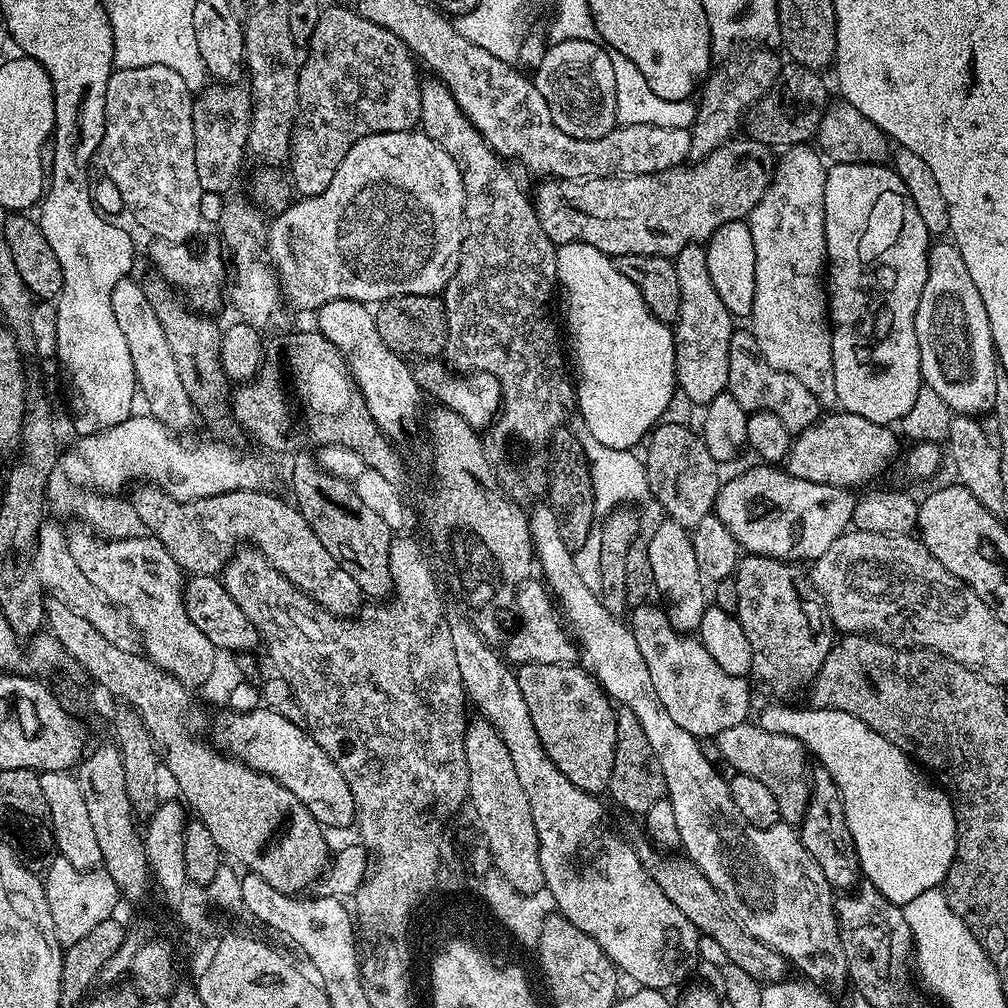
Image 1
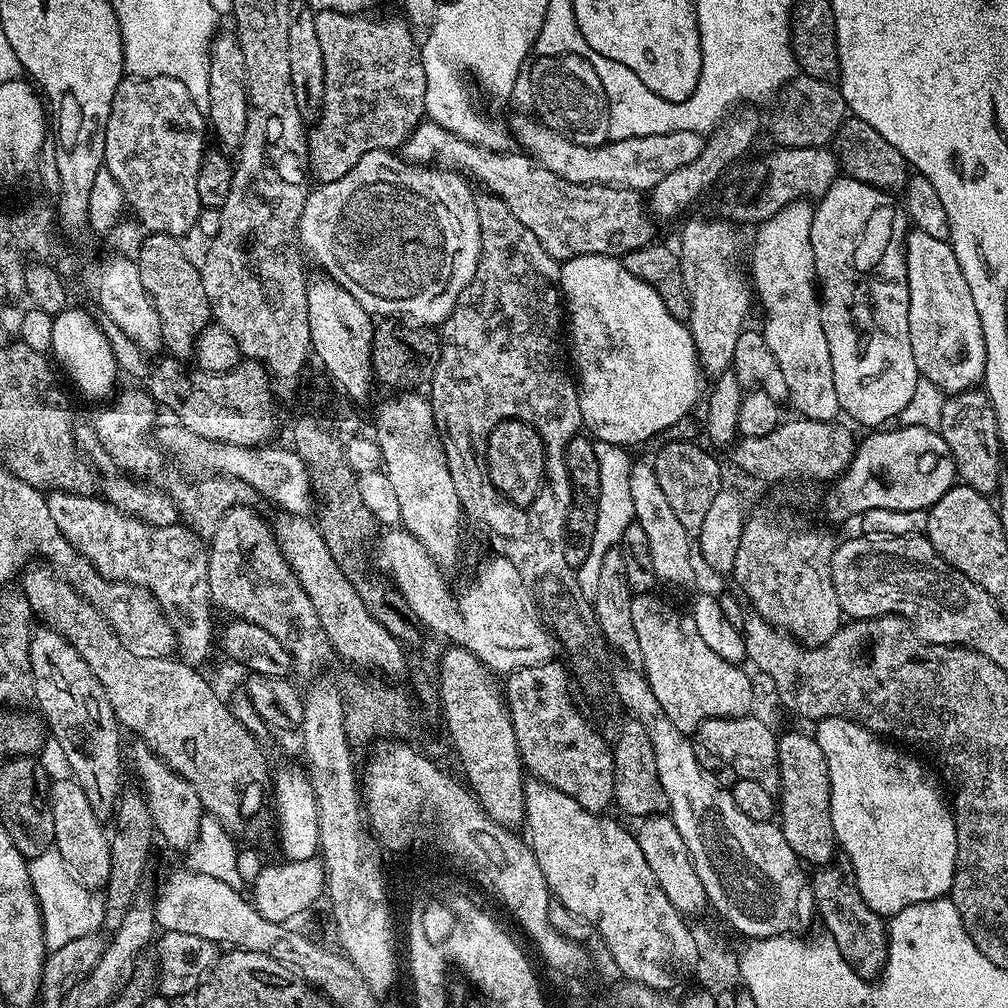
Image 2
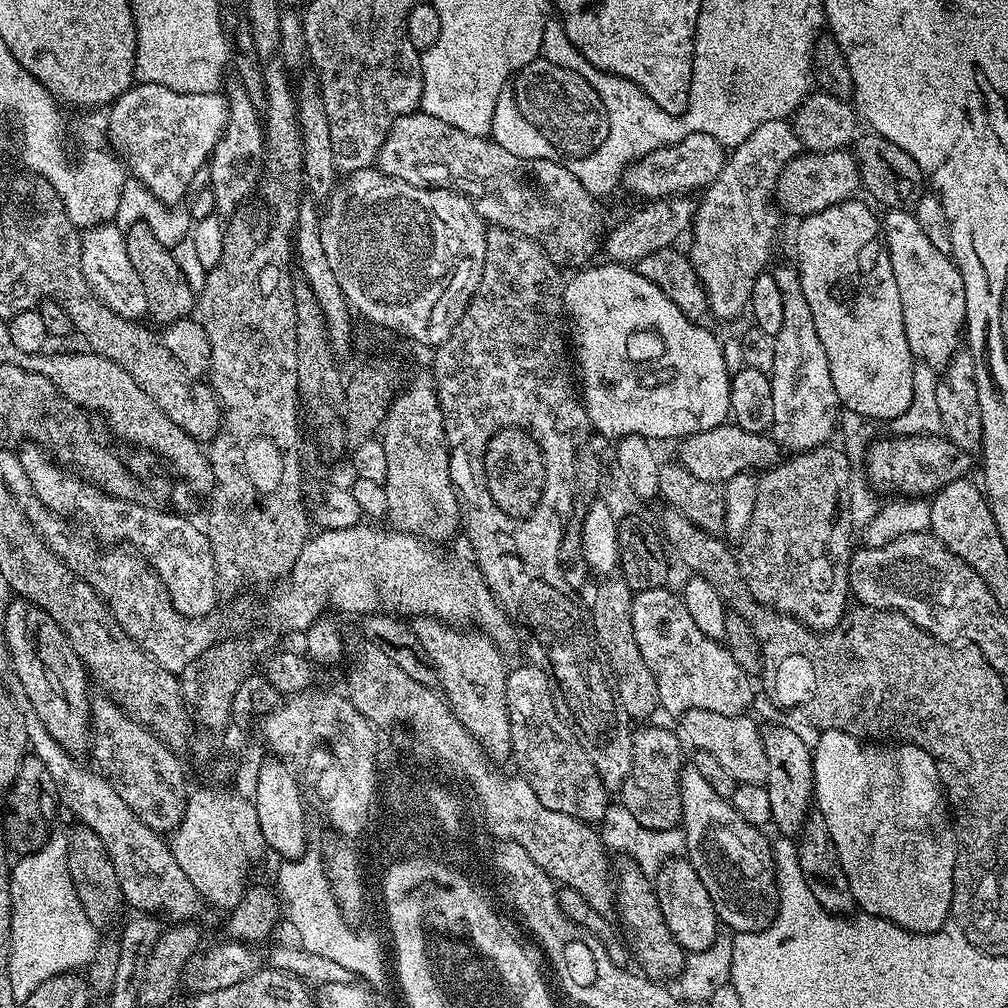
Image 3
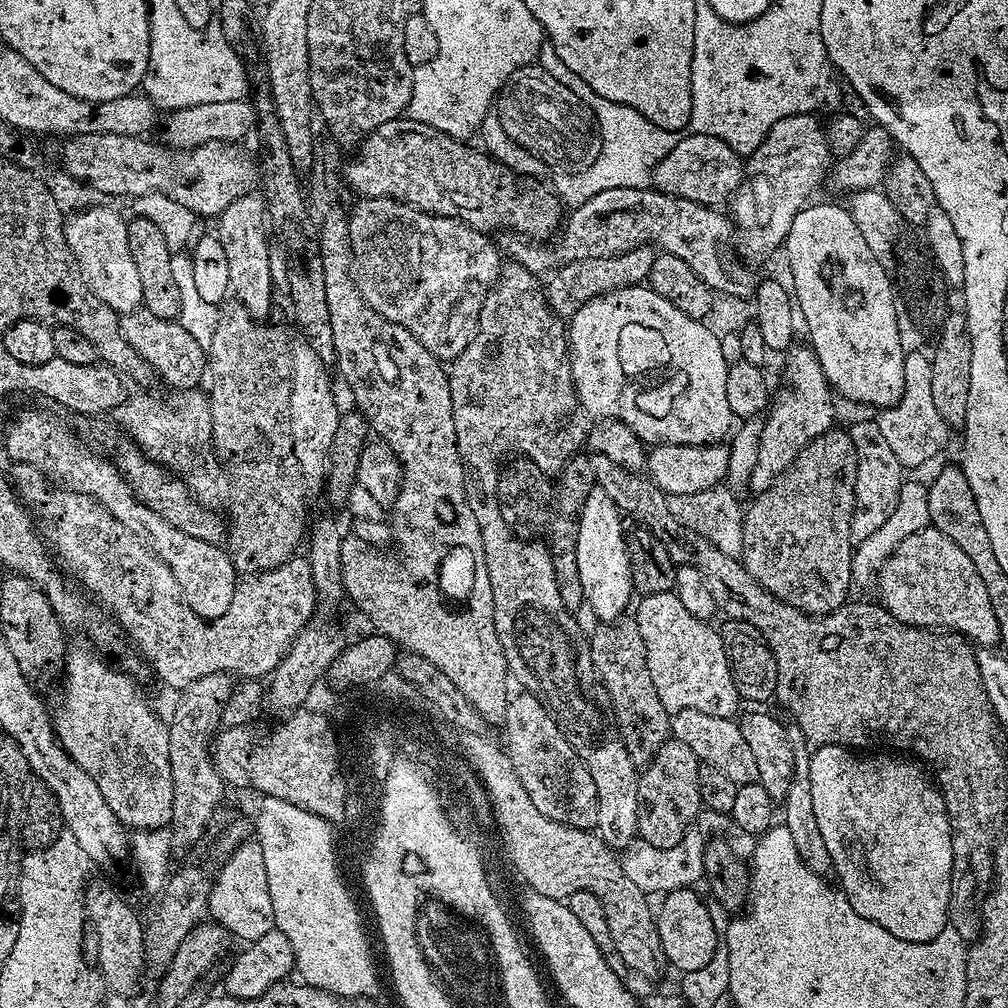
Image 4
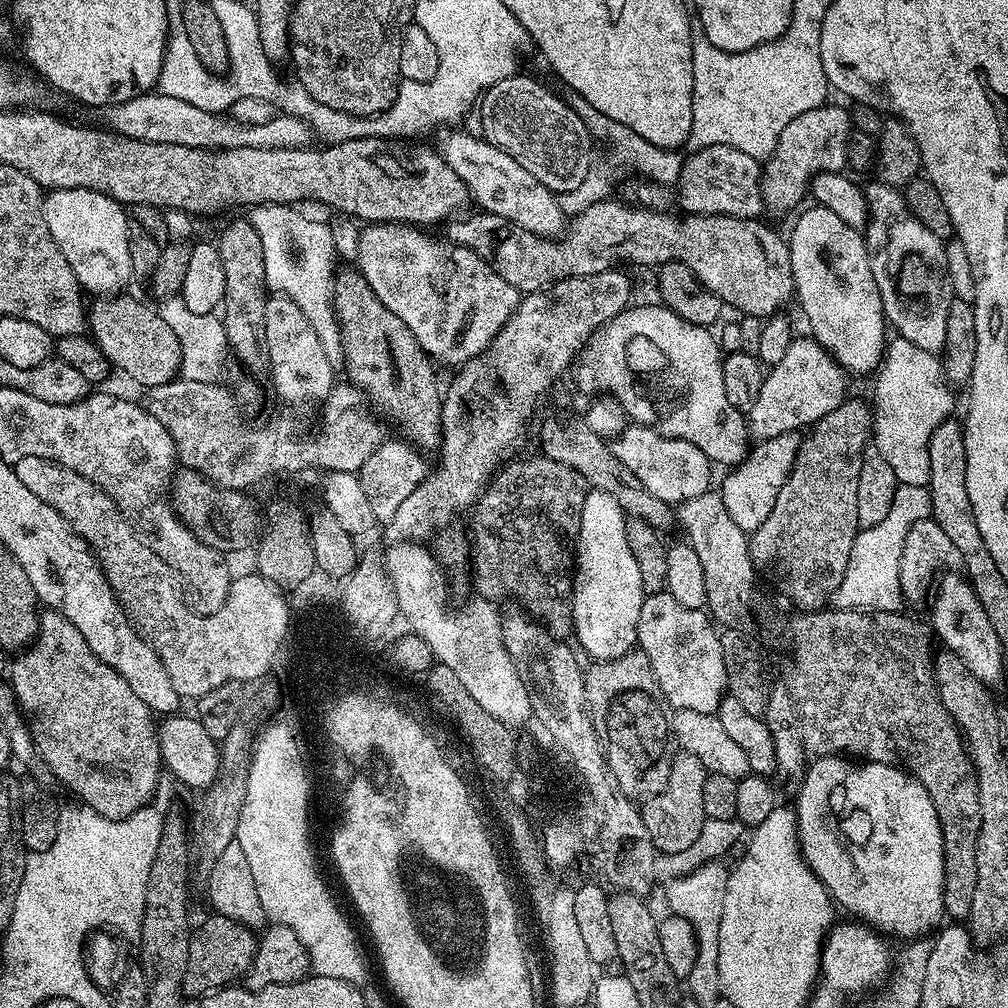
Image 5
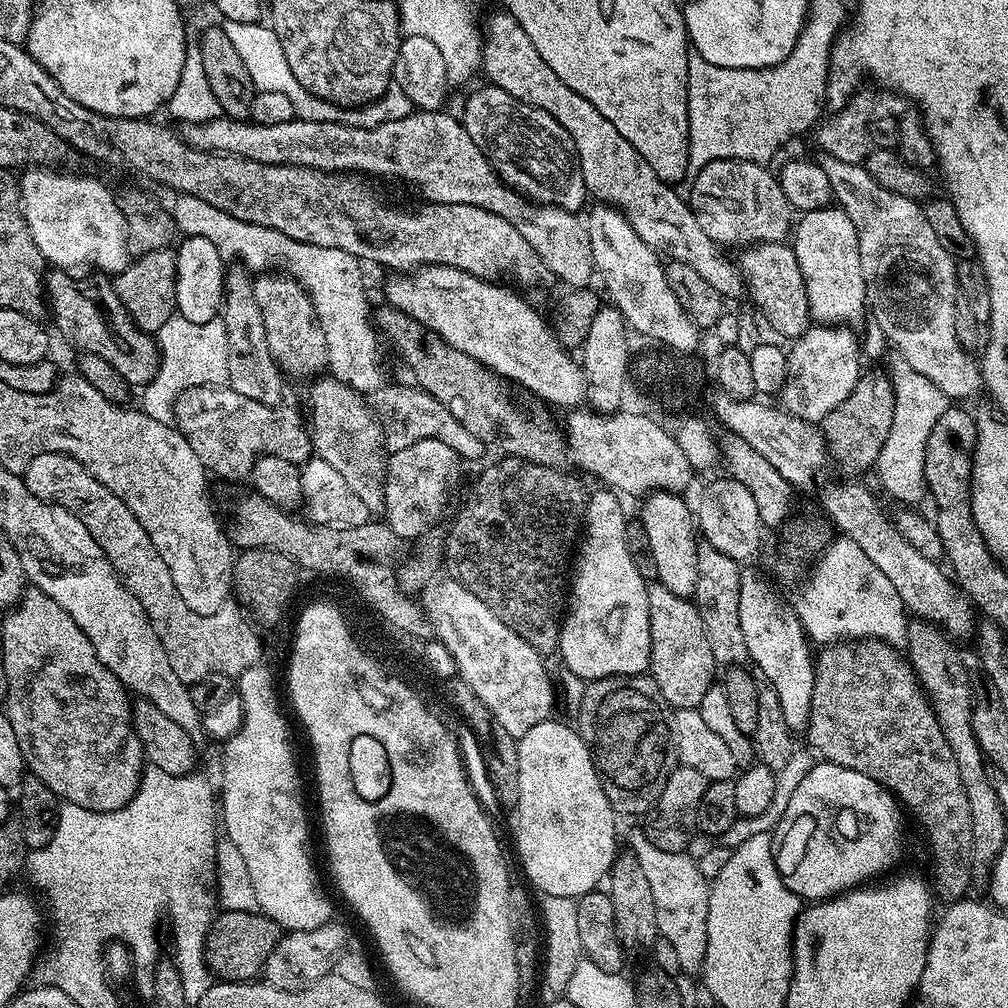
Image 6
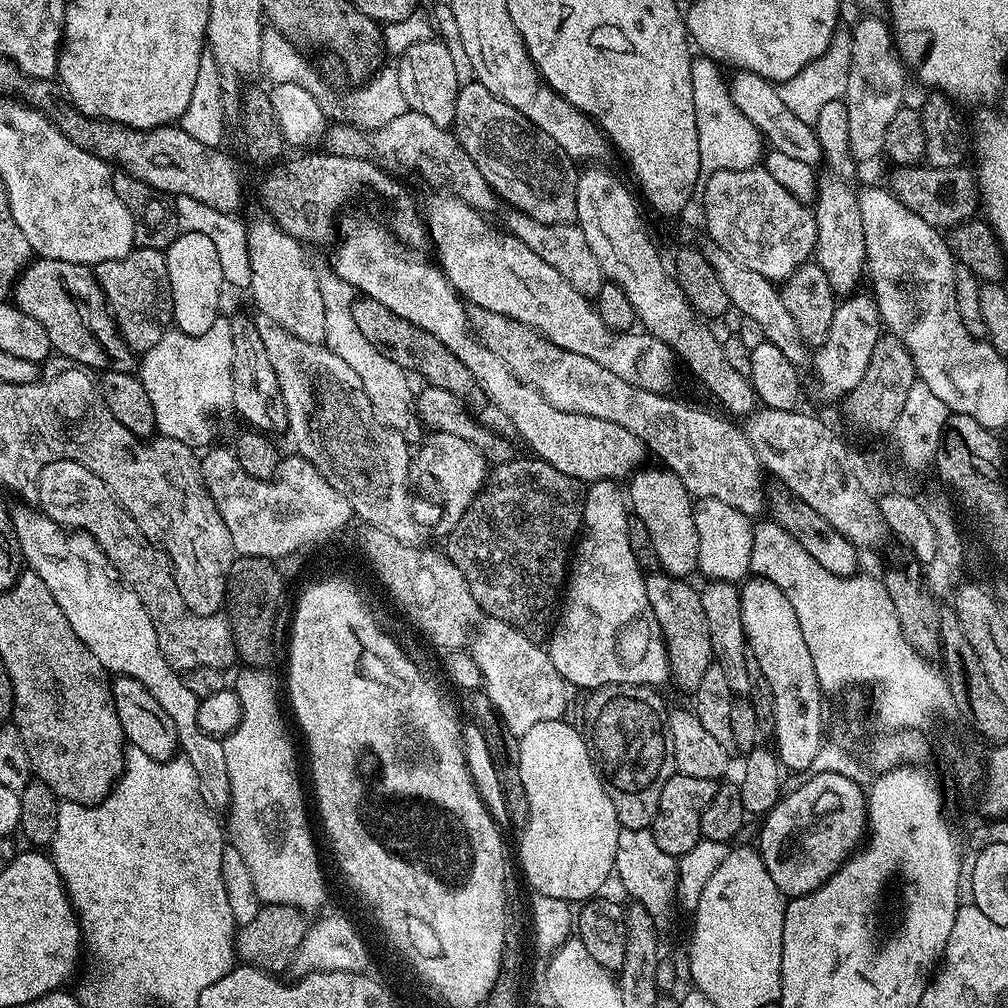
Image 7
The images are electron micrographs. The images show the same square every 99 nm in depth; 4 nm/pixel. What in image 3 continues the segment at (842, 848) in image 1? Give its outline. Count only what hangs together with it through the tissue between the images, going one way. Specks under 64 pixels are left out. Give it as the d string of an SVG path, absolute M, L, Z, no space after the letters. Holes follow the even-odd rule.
M772 724L761 731L762 750L766 752L766 763L770 771L766 773L766 787L770 794L770 814L774 828L780 831L779 835L784 838L799 837L803 830L804 820L807 818L810 805L814 800L812 787L812 748L792 728L784 724Z

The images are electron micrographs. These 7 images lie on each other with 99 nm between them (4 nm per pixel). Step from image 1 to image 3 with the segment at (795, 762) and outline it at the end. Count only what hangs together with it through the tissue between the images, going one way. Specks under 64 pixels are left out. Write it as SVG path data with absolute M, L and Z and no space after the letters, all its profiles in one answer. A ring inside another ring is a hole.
M686 710L679 713L680 725L675 725L674 731L685 749L693 753L710 754L710 758L715 758L737 784L766 785L766 773L770 770L766 763L766 752L762 750L760 738L762 728L750 717L748 714L743 716L714 714L714 710Z

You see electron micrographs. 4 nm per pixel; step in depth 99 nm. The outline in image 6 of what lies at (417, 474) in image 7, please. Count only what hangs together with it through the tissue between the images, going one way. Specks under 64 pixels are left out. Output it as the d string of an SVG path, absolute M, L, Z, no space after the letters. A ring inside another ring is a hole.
M426 438L422 442L414 442L414 446L406 446L406 450L398 450L387 457L388 468L384 472L384 507L386 523L394 535L403 541L418 536L428 526L438 521L448 504L448 491L452 488L452 479L456 476L456 451L446 442L438 442L434 438Z

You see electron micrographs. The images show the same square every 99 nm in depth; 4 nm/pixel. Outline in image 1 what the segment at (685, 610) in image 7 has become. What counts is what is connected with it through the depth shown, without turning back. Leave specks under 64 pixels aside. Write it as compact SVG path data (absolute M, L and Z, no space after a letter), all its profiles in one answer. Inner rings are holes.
M652 603L637 604L631 609L630 627L638 642L638 650L642 650L646 667L650 669L654 691L658 693L662 706L666 706L666 714L670 714L670 718L674 718L682 730L697 738L715 738L722 730L730 730L730 726L745 723L749 719L748 711L752 708L752 692L747 684L749 681L743 676L726 674L726 670L722 670L722 666L718 666L718 662L706 654L695 635L679 632L670 622L667 611L659 603Z

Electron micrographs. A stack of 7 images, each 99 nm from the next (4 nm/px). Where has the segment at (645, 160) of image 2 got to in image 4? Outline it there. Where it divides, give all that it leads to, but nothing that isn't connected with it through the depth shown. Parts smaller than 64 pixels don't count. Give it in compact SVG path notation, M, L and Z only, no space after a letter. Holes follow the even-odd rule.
M697 132L684 135L675 141L673 149L655 166L651 183L656 191L668 196L690 198L690 202L720 206L723 200L725 203L739 190L744 180L745 161L718 138Z

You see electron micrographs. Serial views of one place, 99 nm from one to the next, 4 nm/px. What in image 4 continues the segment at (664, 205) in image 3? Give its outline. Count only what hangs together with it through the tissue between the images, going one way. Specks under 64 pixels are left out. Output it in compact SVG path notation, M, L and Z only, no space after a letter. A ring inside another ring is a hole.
M652 246L631 248L617 256L606 258L586 258L563 264L555 269L546 280L546 299L548 307L561 318L571 318L581 306L607 292L619 288L631 288L645 283L650 274L650 266L654 266L657 249Z

